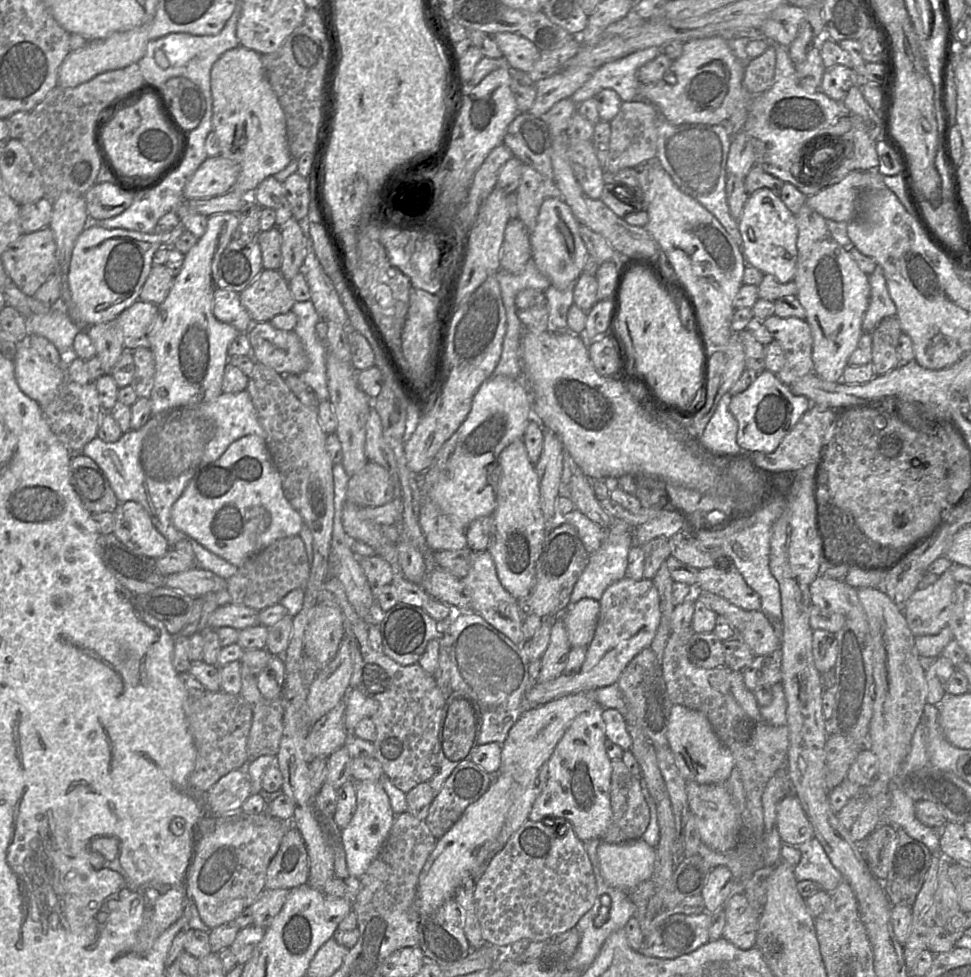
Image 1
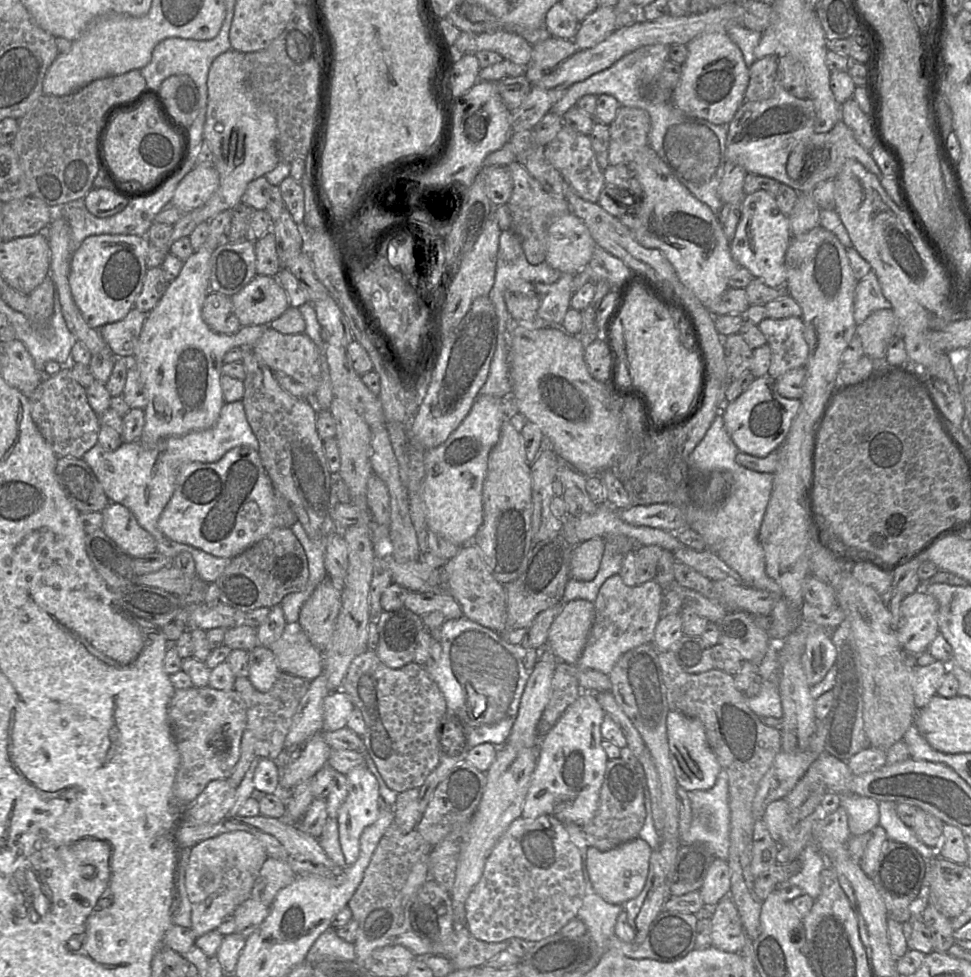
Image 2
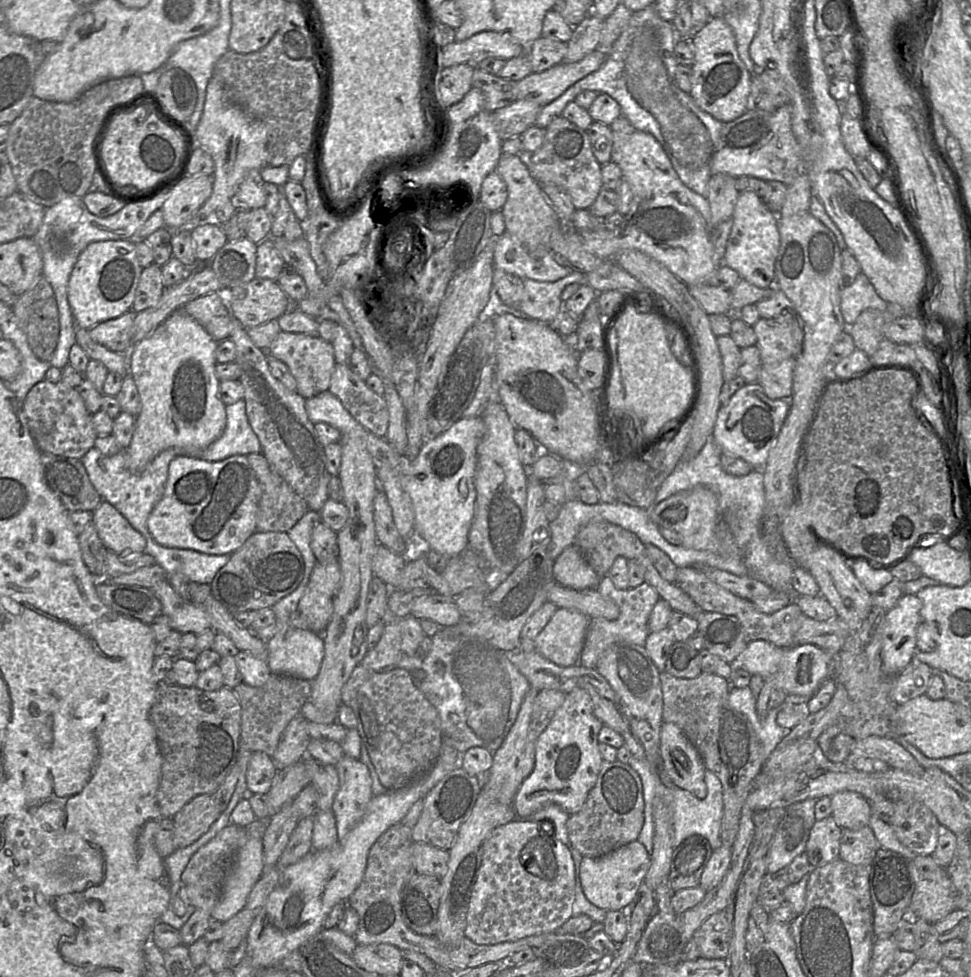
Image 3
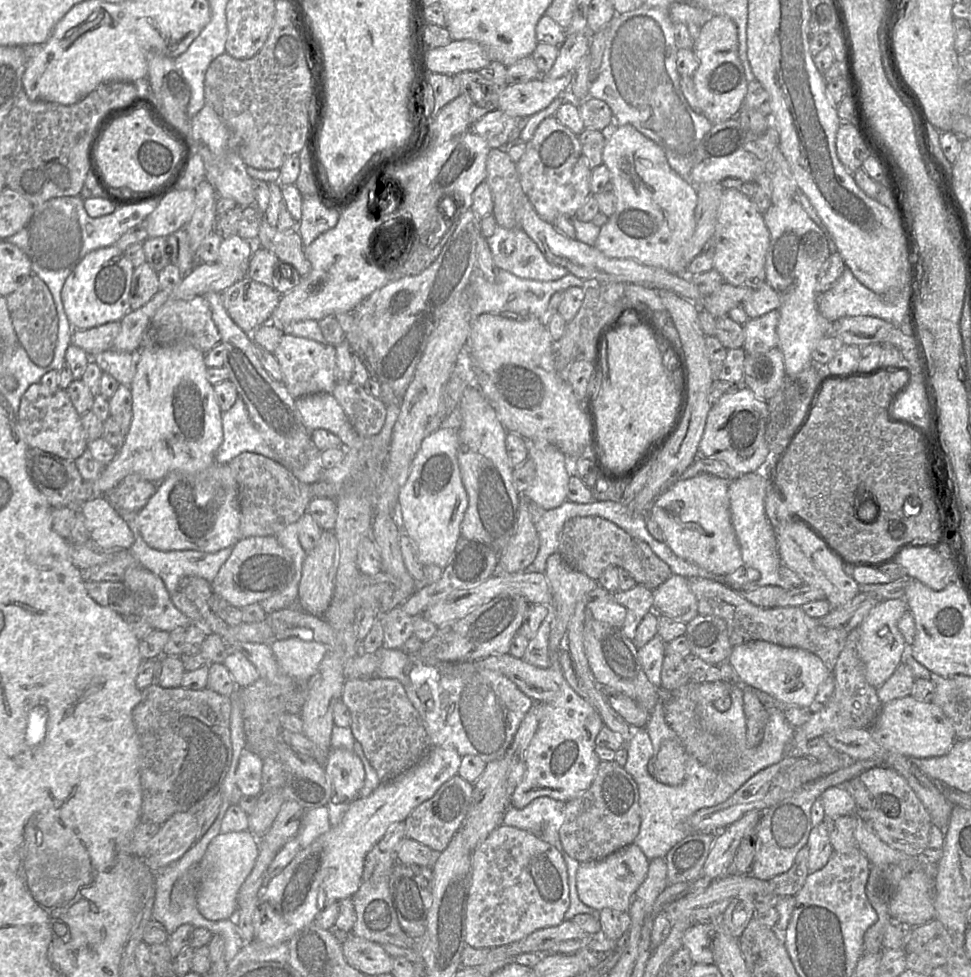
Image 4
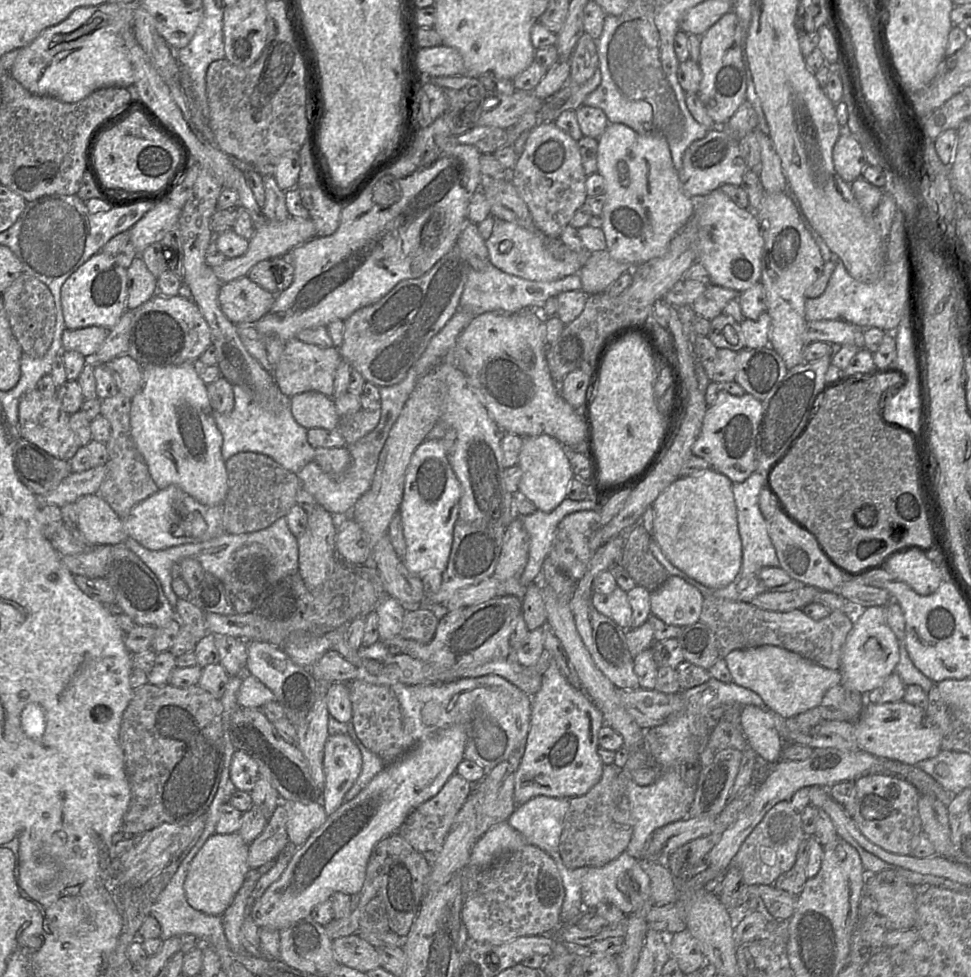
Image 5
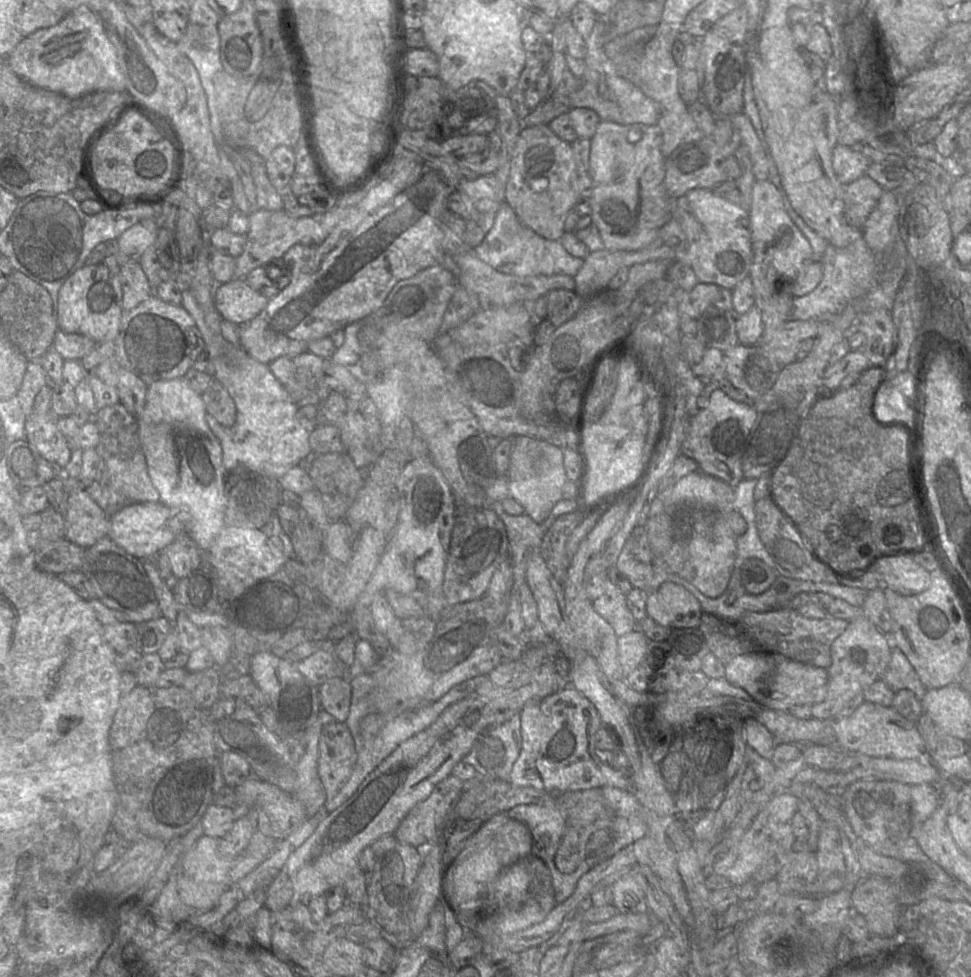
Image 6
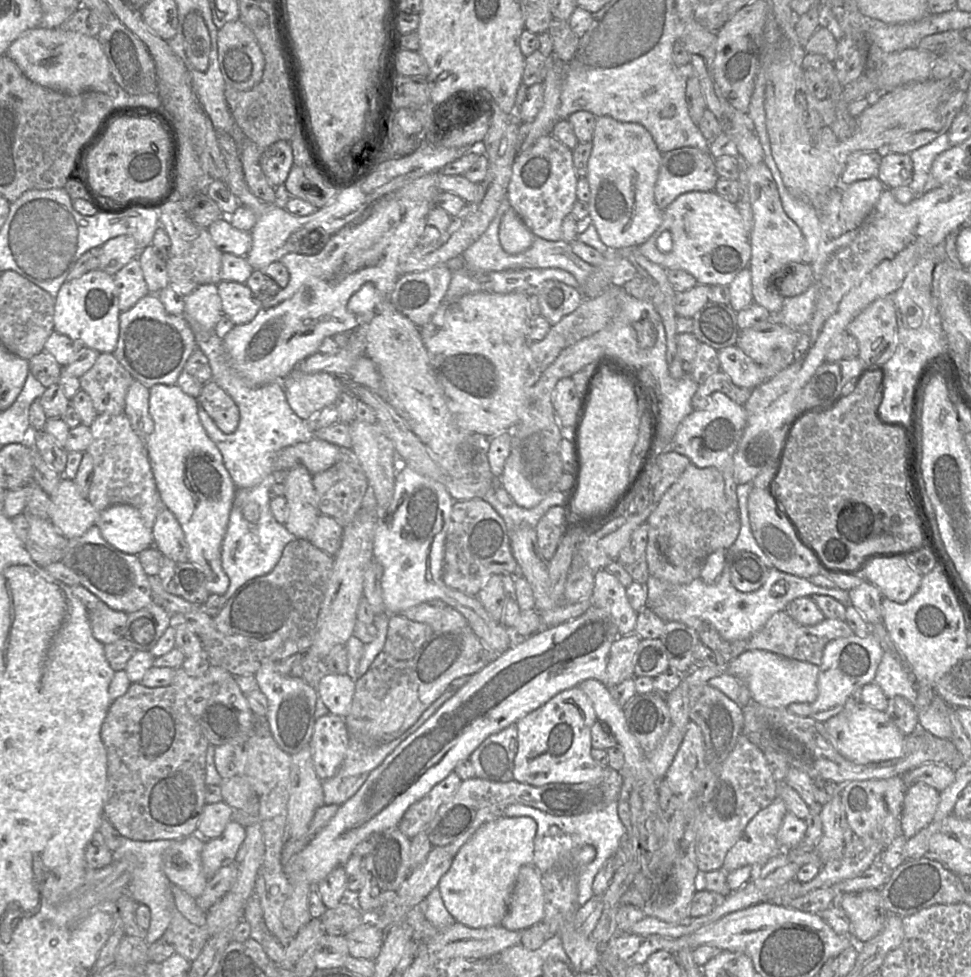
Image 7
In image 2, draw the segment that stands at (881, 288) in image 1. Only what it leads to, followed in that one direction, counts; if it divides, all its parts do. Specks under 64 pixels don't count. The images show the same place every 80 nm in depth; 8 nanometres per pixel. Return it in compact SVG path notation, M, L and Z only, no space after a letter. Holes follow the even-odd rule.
M870 271L858 281L854 291L853 317L856 325L861 324L871 313L881 309L892 309L884 297L874 271Z

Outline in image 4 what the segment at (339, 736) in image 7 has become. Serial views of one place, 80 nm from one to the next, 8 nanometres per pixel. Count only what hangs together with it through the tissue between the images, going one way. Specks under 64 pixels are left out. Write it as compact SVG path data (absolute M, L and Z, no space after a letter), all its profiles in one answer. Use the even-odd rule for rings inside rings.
M331 748L325 763L331 796L327 803L331 826L339 824L352 802L360 798L365 769L352 750Z

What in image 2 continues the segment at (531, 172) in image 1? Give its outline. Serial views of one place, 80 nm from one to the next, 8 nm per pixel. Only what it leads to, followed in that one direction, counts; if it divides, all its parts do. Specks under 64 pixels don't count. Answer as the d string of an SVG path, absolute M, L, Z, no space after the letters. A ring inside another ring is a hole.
M516 160L508 165L513 181L512 194L506 203L511 213L511 230L519 237L524 254L532 265L545 261L547 254L548 227L559 216L571 212L563 196L546 192L527 169Z

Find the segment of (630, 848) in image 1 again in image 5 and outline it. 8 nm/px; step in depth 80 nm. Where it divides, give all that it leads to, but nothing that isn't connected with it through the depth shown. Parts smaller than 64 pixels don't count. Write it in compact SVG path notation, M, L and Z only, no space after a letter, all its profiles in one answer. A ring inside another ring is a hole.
M624 851L614 860L601 867L590 867L581 879L581 899L585 906L594 908L599 903L609 902L625 915L639 910L650 898L649 877L645 865Z

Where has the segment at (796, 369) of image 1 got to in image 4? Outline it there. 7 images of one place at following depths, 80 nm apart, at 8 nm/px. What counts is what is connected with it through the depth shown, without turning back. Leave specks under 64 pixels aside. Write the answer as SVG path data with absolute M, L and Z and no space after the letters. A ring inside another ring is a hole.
M778 310L754 319L749 319L743 326L745 341L743 349L746 354L761 354L777 348L777 325L779 322Z

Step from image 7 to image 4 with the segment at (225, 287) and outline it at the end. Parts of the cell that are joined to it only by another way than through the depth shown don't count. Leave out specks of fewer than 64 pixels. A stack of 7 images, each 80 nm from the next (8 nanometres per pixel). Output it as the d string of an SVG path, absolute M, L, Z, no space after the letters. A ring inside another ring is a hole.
M245 276L224 290L221 297L231 319L251 334L259 326L269 323L281 294L275 288Z

